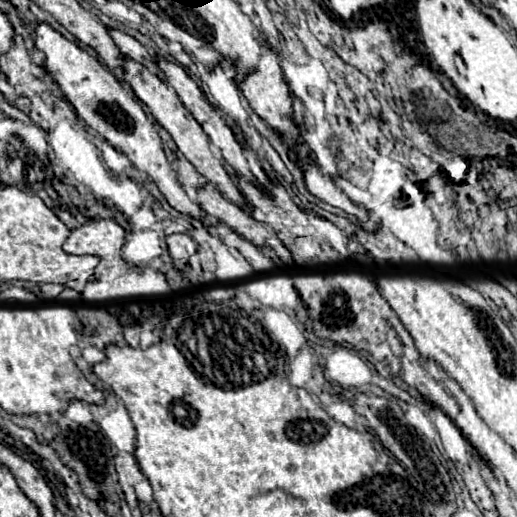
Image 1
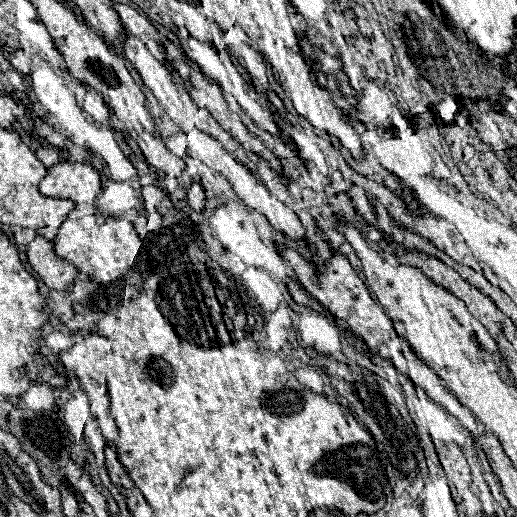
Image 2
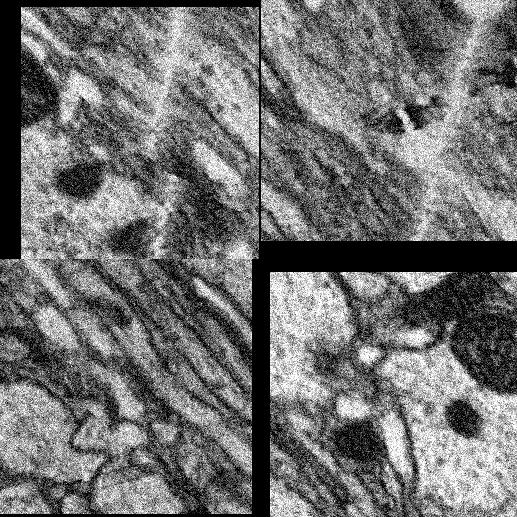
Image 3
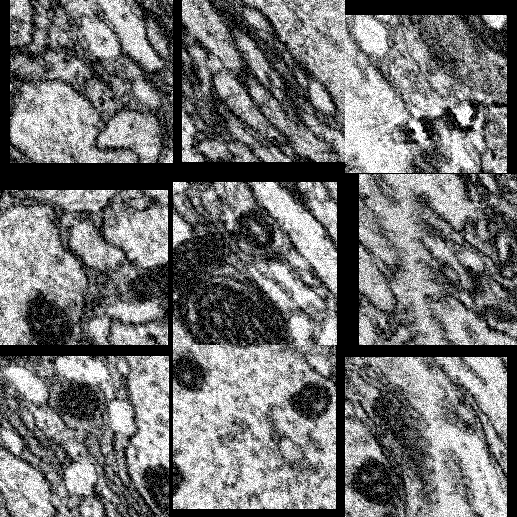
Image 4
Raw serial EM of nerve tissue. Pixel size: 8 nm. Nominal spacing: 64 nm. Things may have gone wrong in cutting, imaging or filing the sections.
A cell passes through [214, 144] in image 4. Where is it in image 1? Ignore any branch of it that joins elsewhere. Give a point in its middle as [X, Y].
[181, 246]

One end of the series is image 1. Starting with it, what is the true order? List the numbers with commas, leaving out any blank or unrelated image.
1, 2, 3, 4

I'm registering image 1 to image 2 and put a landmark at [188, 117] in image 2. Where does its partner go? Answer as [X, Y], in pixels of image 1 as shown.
[211, 161]

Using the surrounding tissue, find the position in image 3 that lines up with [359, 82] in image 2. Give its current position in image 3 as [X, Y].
[360, 76]

